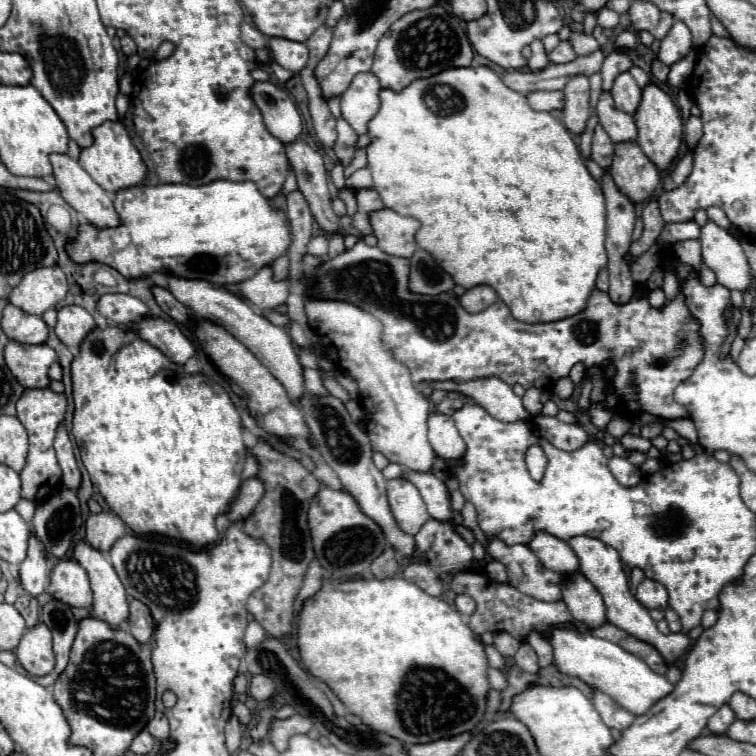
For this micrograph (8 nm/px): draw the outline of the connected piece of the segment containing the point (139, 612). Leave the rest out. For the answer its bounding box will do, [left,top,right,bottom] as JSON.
[128,601,154,643]

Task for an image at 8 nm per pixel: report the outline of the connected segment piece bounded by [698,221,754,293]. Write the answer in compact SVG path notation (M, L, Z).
M708 221L702 227L698 241L702 243L702 261L714 271L720 285L728 287L730 291L738 289L742 293L752 289L752 269L740 241L734 235Z

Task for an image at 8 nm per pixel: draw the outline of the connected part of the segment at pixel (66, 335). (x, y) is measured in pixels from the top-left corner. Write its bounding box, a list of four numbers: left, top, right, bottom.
[54,305,96,349]

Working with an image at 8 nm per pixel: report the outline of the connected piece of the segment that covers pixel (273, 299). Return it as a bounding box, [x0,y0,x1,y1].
[240,267,288,309]

